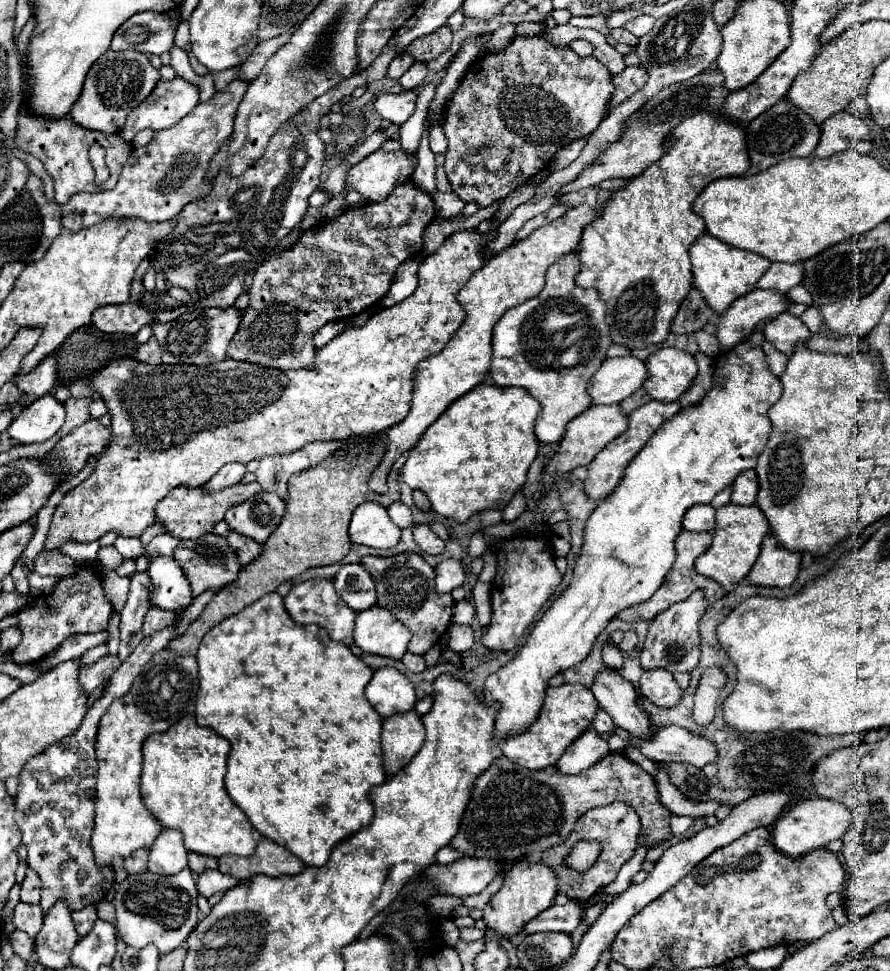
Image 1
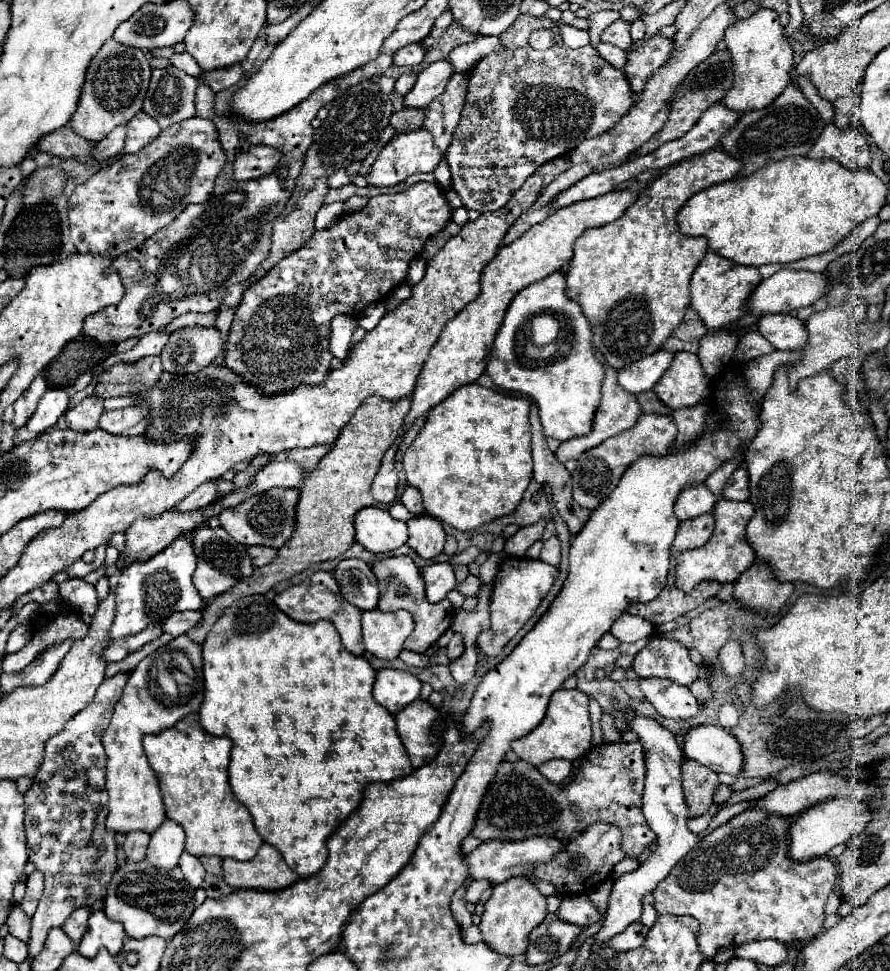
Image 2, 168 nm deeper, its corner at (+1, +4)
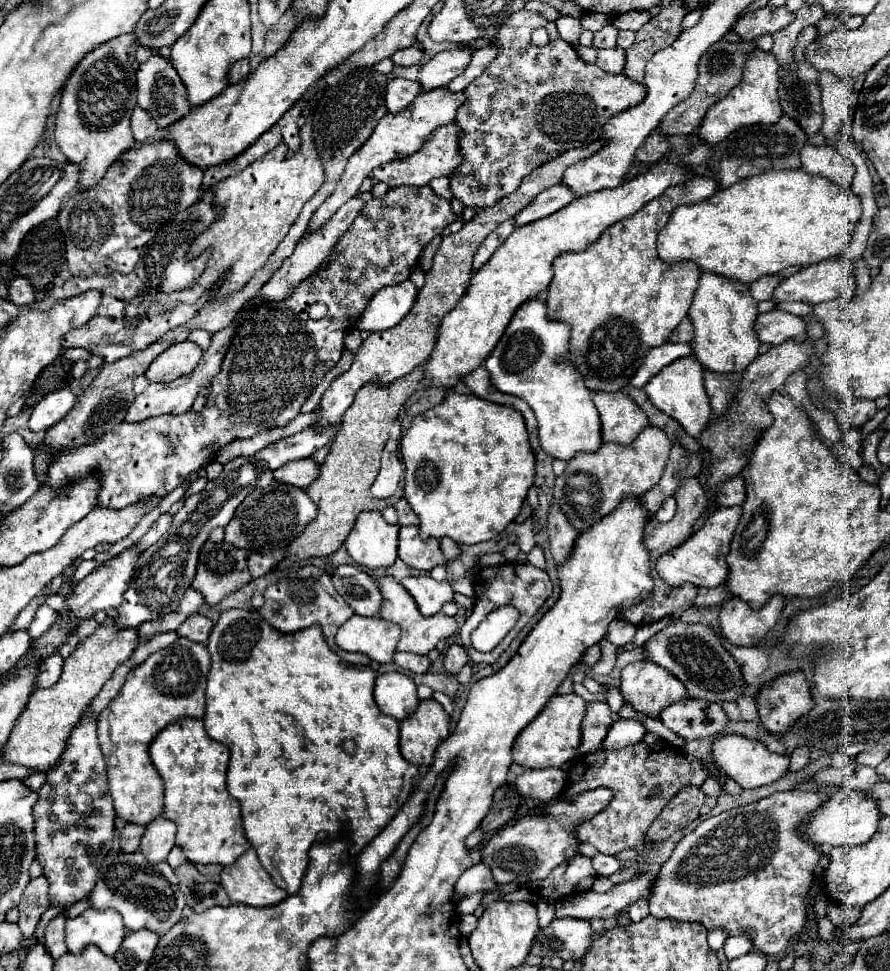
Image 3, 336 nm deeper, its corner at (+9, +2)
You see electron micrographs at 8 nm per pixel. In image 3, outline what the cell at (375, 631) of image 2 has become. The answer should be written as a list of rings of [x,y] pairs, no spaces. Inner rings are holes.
[[[354,614],[336,634],[336,644],[348,652],[366,654],[378,664],[392,662],[400,630],[384,618],[362,618]]]

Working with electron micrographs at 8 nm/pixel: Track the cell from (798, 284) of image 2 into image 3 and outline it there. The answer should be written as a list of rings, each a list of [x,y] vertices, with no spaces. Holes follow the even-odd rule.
[[[832,258],[832,260],[824,260],[824,262],[818,262],[818,264],[806,266],[800,272],[788,276],[786,280],[778,282],[778,286],[774,288],[770,300],[774,304],[798,300],[798,302],[806,302],[806,304],[812,304],[814,306],[814,304],[820,304],[824,300],[836,300],[840,296],[852,294],[854,288],[856,288],[856,284],[854,284],[852,266],[848,266],[842,258]]]

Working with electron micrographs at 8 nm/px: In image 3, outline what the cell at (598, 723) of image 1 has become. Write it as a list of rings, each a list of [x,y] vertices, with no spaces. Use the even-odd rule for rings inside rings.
[[[592,702],[588,704],[584,722],[582,722],[582,748],[588,752],[594,752],[600,748],[610,724],[612,724],[610,708],[606,702]]]

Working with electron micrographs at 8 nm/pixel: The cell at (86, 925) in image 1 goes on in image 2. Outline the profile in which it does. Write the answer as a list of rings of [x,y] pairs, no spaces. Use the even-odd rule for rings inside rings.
[[[76,908],[76,910],[68,916],[66,924],[62,924],[62,930],[70,936],[70,940],[72,940],[74,944],[78,944],[78,942],[82,940],[82,934],[84,934],[86,928],[88,928],[88,916],[90,916],[90,910],[88,910],[88,908]]]

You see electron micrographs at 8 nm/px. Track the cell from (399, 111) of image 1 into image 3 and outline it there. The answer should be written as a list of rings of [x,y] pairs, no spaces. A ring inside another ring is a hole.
[[[456,48],[432,56],[418,72],[422,90],[434,90],[446,86],[452,78],[462,74],[462,70],[470,62],[470,54],[472,52],[468,48]]]

